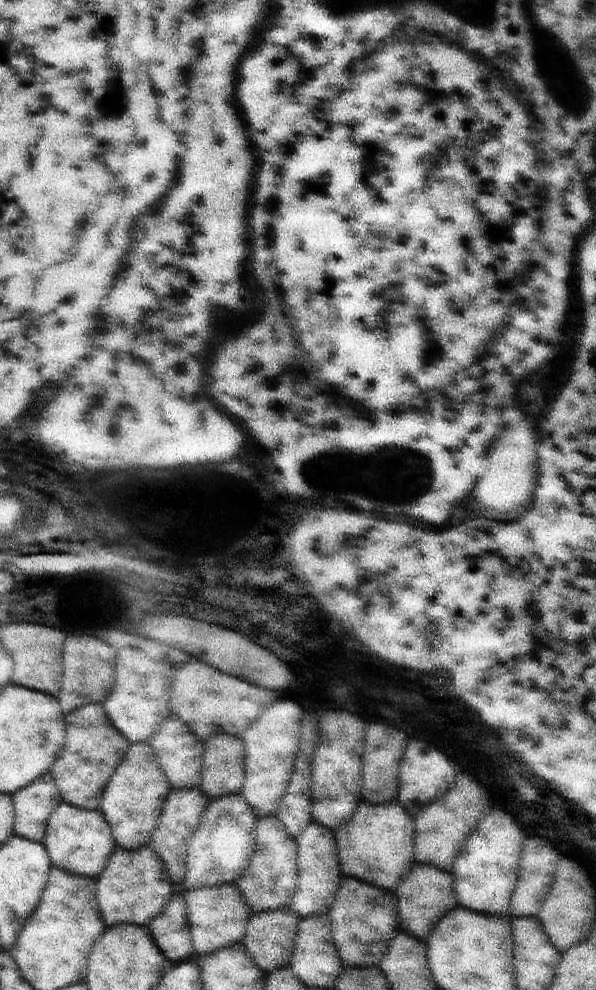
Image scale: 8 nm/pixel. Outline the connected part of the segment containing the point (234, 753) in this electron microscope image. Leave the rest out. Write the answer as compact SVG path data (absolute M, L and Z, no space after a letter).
M218 733L206 740L206 754L203 758L206 774L202 777L202 792L209 794L211 799L217 799L228 795L242 795L244 776L246 776L246 744L249 739L243 739L226 733Z

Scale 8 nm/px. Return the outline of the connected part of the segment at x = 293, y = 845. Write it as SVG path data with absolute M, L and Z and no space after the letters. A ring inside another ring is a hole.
M277 815L258 817L258 854L250 861L250 868L245 877L238 883L245 894L246 902L253 906L255 912L290 909L298 892L302 876L298 872L298 837L294 838L285 829L285 823ZM262 880L262 888L260 888Z

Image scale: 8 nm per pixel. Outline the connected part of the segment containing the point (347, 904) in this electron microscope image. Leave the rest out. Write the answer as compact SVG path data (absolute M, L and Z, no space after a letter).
M347 876L341 884L342 894L337 893L334 910L330 910L333 941L337 943L337 953L347 967L376 967L382 964L385 954L390 952L398 931L404 930L402 922L401 898L397 891L382 890L382 886L366 883L362 878Z

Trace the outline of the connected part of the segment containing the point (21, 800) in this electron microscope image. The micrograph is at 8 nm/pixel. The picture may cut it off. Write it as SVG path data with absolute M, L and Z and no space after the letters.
M46 774L46 778L38 778L38 782L17 790L13 797L17 807L16 835L43 842L50 817L63 803L61 788L54 784L50 774Z

